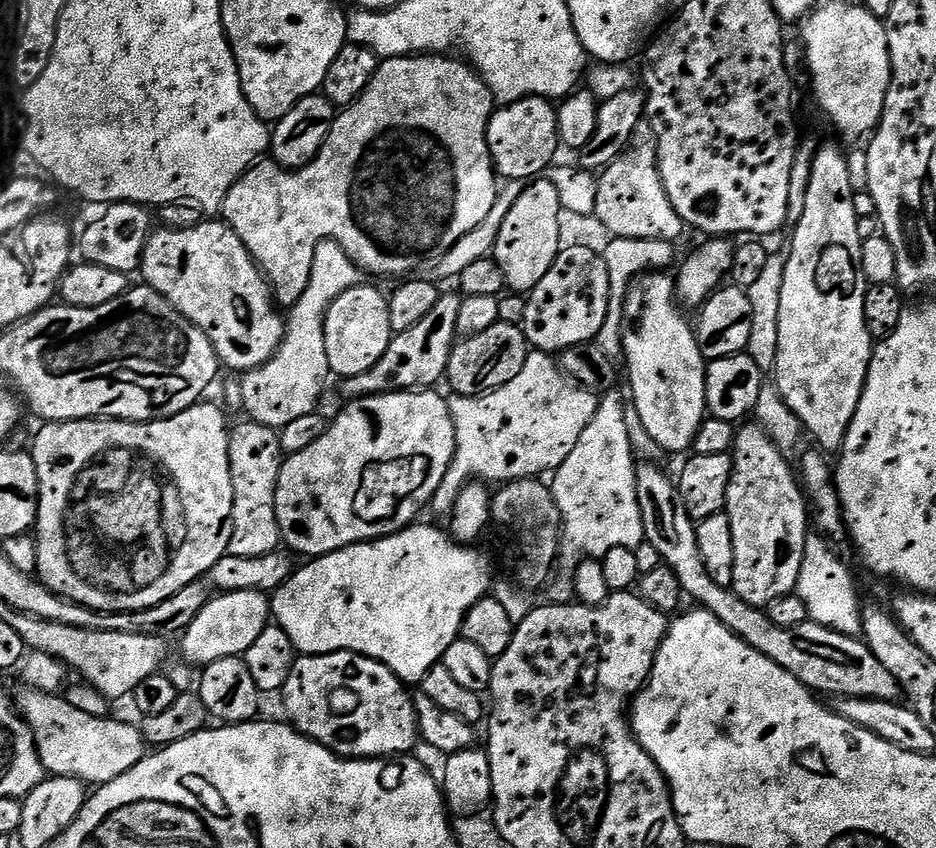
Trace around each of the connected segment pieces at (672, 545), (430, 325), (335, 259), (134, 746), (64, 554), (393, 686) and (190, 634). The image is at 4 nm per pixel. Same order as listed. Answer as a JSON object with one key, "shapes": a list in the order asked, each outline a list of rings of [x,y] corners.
{"shapes":[[[[640,462],[636,465],[638,506],[642,510],[644,539],[647,544],[654,546],[654,550],[658,550],[661,561],[667,564],[670,570],[674,570],[674,574],[678,574],[678,582],[689,601],[696,600],[692,602],[705,608],[710,614],[714,614],[714,618],[718,618],[718,622],[722,622],[722,626],[726,626],[726,630],[730,630],[730,634],[742,638],[742,642],[746,642],[746,646],[754,646],[754,650],[758,650],[758,654],[766,654],[766,658],[770,658],[770,662],[778,662],[778,666],[782,666],[782,670],[790,670],[790,674],[794,674],[794,678],[801,680],[807,688],[817,694],[829,692],[832,698],[853,696],[854,698],[874,698],[875,700],[899,701],[901,699],[902,693],[894,674],[890,674],[890,670],[886,670],[886,666],[882,666],[882,662],[878,662],[878,658],[874,658],[874,654],[863,639],[838,634],[826,626],[811,622],[797,628],[777,626],[775,622],[770,622],[765,609],[750,606],[750,602],[742,602],[742,598],[738,598],[738,594],[731,588],[718,586],[718,582],[714,582],[714,578],[710,578],[710,574],[706,570],[706,562],[702,562],[702,554],[698,551],[697,521],[693,520],[691,514],[686,510],[680,497],[677,481],[673,477],[671,480],[659,467],[661,465],[656,462]]],[[[442,294],[438,302],[434,302],[430,314],[418,322],[418,326],[410,326],[410,330],[393,335],[390,346],[382,358],[366,374],[354,374],[343,377],[344,392],[349,401],[361,400],[364,396],[381,396],[387,392],[414,392],[432,390],[436,383],[445,379],[450,362],[450,354],[458,343],[458,310],[461,297]]],[[[324,240],[314,250],[314,266],[310,270],[310,282],[298,298],[298,302],[293,304],[286,316],[286,325],[284,327],[284,341],[281,342],[278,350],[272,355],[272,358],[266,361],[262,366],[254,370],[243,373],[244,380],[239,384],[238,381],[232,380],[224,388],[223,403],[229,409],[236,408],[240,403],[244,403],[247,419],[258,422],[267,428],[281,429],[285,428],[290,422],[302,418],[306,414],[317,411],[316,403],[320,400],[320,395],[324,392],[324,383],[330,380],[330,362],[326,358],[326,314],[330,306],[346,290],[356,288],[362,282],[362,269],[358,267],[338,246],[338,242],[333,240]]],[[[39,686],[22,689],[20,693],[15,693],[14,700],[20,715],[27,720],[28,728],[34,734],[36,749],[44,763],[45,773],[53,776],[73,776],[74,779],[85,782],[96,780],[97,785],[102,785],[126,774],[126,770],[138,766],[138,762],[145,758],[144,736],[135,723],[127,724],[124,720],[112,720],[113,718],[108,716],[86,714],[83,710],[70,706],[70,702],[63,695],[45,692]]],[[[197,402],[193,408],[182,410],[182,414],[171,416],[165,420],[148,420],[139,424],[133,420],[62,420],[48,422],[44,429],[32,440],[30,455],[34,458],[34,466],[38,474],[38,518],[34,535],[38,546],[38,566],[36,576],[54,594],[63,600],[73,600],[95,612],[137,612],[150,606],[158,606],[158,602],[166,602],[182,586],[190,586],[190,582],[207,577],[212,567],[223,556],[228,555],[228,543],[232,533],[232,507],[234,506],[234,482],[230,478],[230,454],[228,453],[228,433],[230,420],[224,417],[225,409],[219,403],[204,404]]],[[[331,652],[321,656],[301,655],[290,670],[290,678],[286,678],[282,689],[284,696],[284,712],[292,727],[298,729],[303,736],[310,737],[311,740],[317,740],[322,746],[326,746],[331,752],[336,753],[341,758],[351,758],[354,760],[378,760],[381,758],[395,758],[413,751],[412,747],[418,744],[420,740],[420,723],[416,717],[416,705],[411,695],[407,696],[406,685],[404,681],[399,680],[395,674],[387,668],[382,662],[372,660],[369,656],[359,656],[357,652]]],[[[238,590],[216,594],[202,611],[190,622],[190,626],[179,637],[183,663],[193,666],[213,664],[222,658],[243,657],[250,646],[258,639],[258,634],[270,626],[272,605],[269,597],[254,590]]]]}

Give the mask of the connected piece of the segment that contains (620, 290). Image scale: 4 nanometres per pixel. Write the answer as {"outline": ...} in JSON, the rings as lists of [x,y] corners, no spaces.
{"outline":[[[613,237],[607,242],[606,248],[602,250],[602,255],[610,277],[610,302],[607,303],[606,321],[603,322],[594,343],[607,356],[618,360],[623,357],[625,298],[628,296],[631,285],[637,277],[647,272],[669,269],[669,265],[674,260],[675,245],[668,240],[622,237]]]}

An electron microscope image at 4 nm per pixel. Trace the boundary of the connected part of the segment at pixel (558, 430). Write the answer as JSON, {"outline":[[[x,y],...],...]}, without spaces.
{"outline":[[[529,351],[526,366],[506,386],[484,396],[457,396],[448,400],[454,422],[456,449],[442,486],[434,494],[430,508],[447,517],[458,494],[467,484],[491,482],[500,486],[509,480],[555,473],[566,462],[570,450],[578,446],[582,430],[590,426],[598,403],[597,393],[577,384],[549,353]]]}

